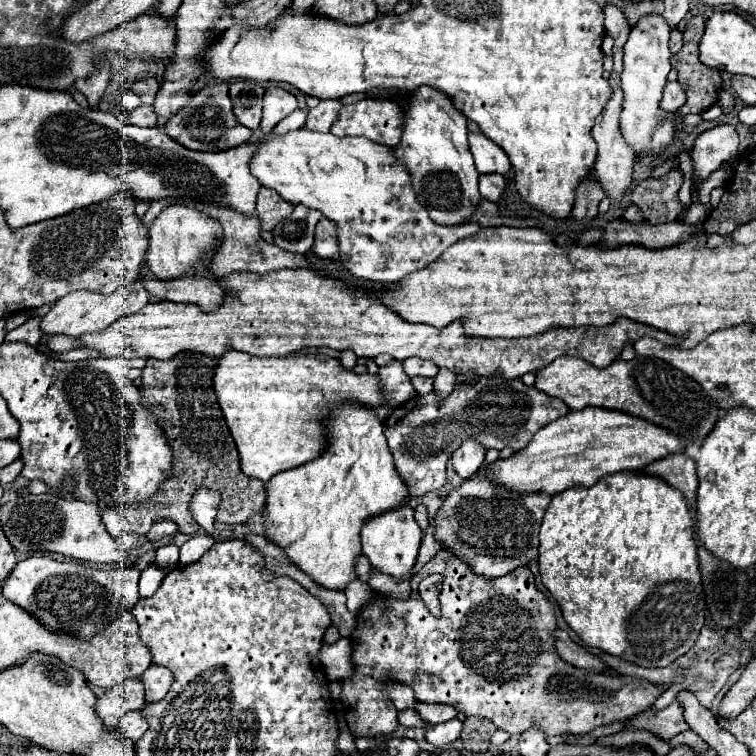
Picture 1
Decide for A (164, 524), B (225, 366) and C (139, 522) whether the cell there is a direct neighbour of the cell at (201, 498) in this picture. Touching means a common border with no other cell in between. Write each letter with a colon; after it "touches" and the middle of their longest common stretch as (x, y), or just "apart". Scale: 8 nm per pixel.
A: apart
B: apart
C: touches (192, 496)

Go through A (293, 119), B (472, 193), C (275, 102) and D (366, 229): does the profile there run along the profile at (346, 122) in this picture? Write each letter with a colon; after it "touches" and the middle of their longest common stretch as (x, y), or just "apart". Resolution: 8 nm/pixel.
A: apart
B: touches (402, 124)
C: apart
D: touches (362, 135)

